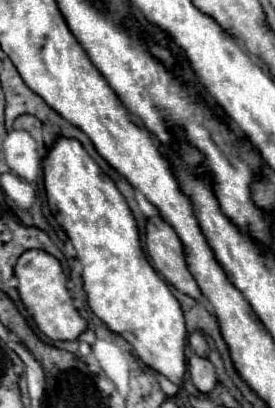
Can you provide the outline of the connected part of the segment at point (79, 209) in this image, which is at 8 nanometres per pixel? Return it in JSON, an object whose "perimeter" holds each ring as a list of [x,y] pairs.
{"perimeter":[[[59,138],[43,160],[43,168],[49,208],[59,218],[83,264],[81,278],[89,308],[109,330],[123,336],[135,348],[145,366],[183,388],[187,370],[183,310],[169,286],[147,262],[137,222],[125,198],[77,140]]]}

